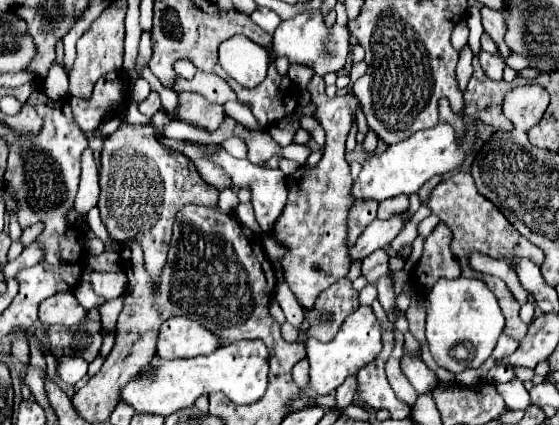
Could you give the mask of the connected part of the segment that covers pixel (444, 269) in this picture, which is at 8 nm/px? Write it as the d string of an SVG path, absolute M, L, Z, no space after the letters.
M440 222L434 232L424 240L424 254L420 258L420 264L414 266L412 282L416 282L418 288L428 290L432 282L438 278L456 278L460 276L460 262L454 258L450 250L452 242L452 230L444 222Z

